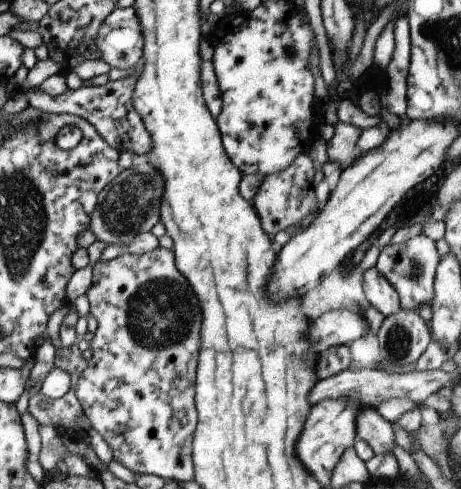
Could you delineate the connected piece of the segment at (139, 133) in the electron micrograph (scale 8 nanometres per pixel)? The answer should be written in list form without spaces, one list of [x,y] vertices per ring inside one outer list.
[[[139,61],[129,75],[116,81],[107,81],[102,86],[84,86],[76,90],[67,88],[65,92],[54,97],[46,92],[40,92],[38,86],[31,86],[27,92],[24,92],[24,95],[27,97],[28,105],[40,112],[42,120],[46,120],[52,114],[56,116],[58,114],[74,115],[89,122],[90,126],[93,126],[104,139],[104,142],[107,142],[108,146],[114,150],[119,153],[132,152],[136,156],[142,156],[142,154],[148,154],[150,142],[146,136],[146,128],[132,106],[132,92],[134,92],[136,78],[140,74],[140,66],[142,62]]]

